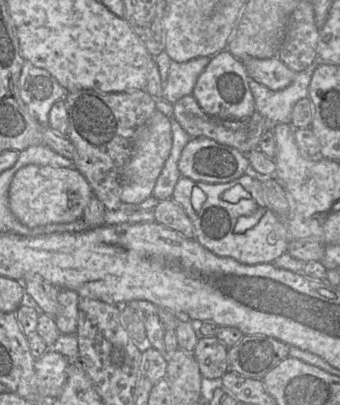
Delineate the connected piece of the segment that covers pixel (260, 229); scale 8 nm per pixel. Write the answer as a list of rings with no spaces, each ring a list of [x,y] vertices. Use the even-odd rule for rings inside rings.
[[[248,169],[248,172],[238,179],[220,184],[208,184],[181,176],[175,185],[171,199],[181,205],[187,216],[191,219],[194,226],[194,239],[215,255],[231,257],[245,265],[255,265],[259,263],[272,263],[275,259],[287,252],[287,245],[291,238],[285,221],[266,206],[261,181],[253,174],[252,169]],[[195,186],[201,188],[207,196],[206,201],[200,209],[195,209],[191,203],[192,189]],[[258,209],[264,209],[263,216],[259,222],[243,233],[235,233],[234,228],[237,219],[241,216],[250,216]]]

